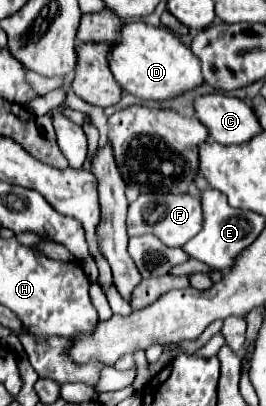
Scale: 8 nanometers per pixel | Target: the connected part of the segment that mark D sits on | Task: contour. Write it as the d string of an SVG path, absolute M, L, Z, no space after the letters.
M125 22L121 26L119 38L109 48L109 70L125 92L157 102L189 92L203 82L195 54L167 28L155 28L147 22Z

